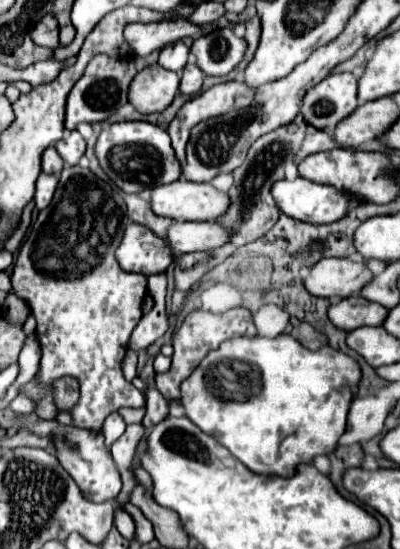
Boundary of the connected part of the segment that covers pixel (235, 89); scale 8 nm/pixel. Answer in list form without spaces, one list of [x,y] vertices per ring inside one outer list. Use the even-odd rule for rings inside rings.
[[[232,80],[224,84],[216,84],[210,90],[202,92],[200,96],[194,96],[188,100],[172,124],[168,126],[168,134],[172,138],[172,148],[176,150],[176,158],[180,164],[186,162],[186,142],[190,136],[190,128],[198,124],[198,120],[206,120],[210,116],[220,116],[232,110],[238,110],[242,106],[248,106],[254,98],[254,88],[246,82]]]

